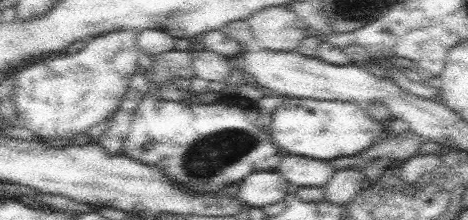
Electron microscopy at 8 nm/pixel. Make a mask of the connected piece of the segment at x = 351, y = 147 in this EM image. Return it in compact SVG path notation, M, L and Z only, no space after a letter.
M285 98L266 121L269 136L277 148L315 160L333 161L344 156L360 155L388 134L385 122L369 116L367 109L361 108L359 104L341 100Z

